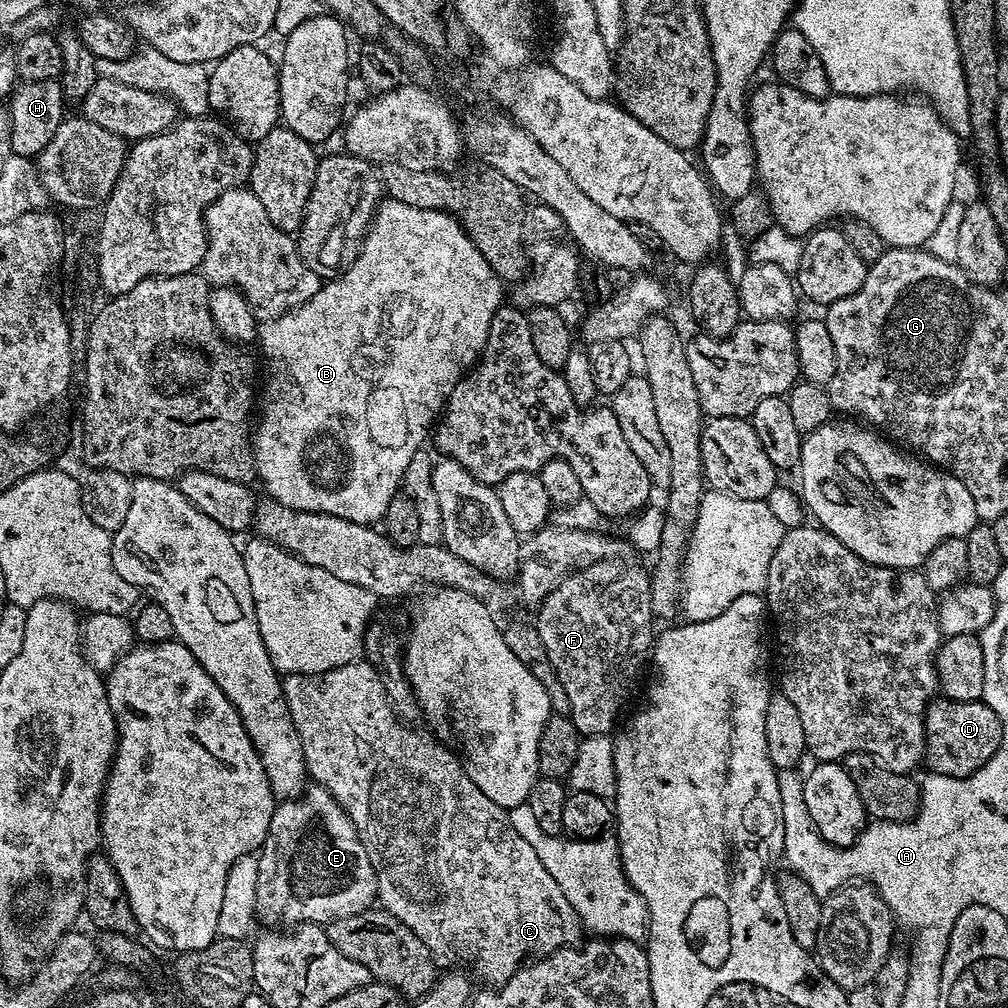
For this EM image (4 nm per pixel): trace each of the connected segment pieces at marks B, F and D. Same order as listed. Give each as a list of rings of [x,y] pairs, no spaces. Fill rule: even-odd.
[[[419,208],[417,212],[408,212],[408,228],[376,228],[369,231],[364,237],[364,249],[357,260],[339,276],[329,279],[318,290],[318,294],[314,294],[314,298],[310,298],[302,307],[265,319],[265,324],[263,321],[258,328],[258,345],[268,359],[268,381],[262,384],[264,421],[254,428],[256,474],[259,483],[264,483],[268,491],[265,493],[280,504],[293,508],[295,512],[321,512],[369,526],[383,521],[390,502],[398,495],[404,472],[410,466],[410,458],[414,458],[418,449],[425,447],[424,439],[427,436],[429,439],[430,429],[437,423],[444,405],[448,403],[448,395],[484,351],[492,320],[502,304],[500,287],[500,277],[476,249],[455,215],[443,210]]]
[[[624,558],[598,560],[577,568],[553,588],[535,613],[534,623],[542,638],[542,646],[546,646],[546,654],[558,674],[558,682],[562,682],[562,690],[566,690],[566,698],[570,698],[568,715],[581,737],[607,736],[617,727],[616,715],[628,696],[628,687],[636,676],[636,667],[644,651],[647,648],[649,651],[654,644],[651,575],[647,567],[639,568],[636,564],[628,563],[632,562]]]
[[[933,699],[924,710],[926,764],[938,776],[962,778],[978,771],[998,750],[1002,742],[1002,722],[989,704],[978,700]]]

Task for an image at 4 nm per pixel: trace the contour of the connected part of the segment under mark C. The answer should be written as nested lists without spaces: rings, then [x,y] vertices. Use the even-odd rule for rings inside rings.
[[[353,662],[335,668],[329,672],[323,672],[317,676],[290,676],[285,675],[284,701],[288,704],[288,713],[296,727],[296,733],[300,739],[300,745],[304,751],[304,767],[307,775],[312,776],[317,785],[324,787],[330,795],[340,803],[340,809],[348,815],[348,820],[354,826],[358,838],[364,847],[364,854],[370,858],[370,862],[376,871],[376,896],[382,903],[383,911],[388,912],[398,922],[402,922],[413,934],[424,943],[429,950],[435,949],[435,944],[445,944],[456,956],[472,963],[472,968],[485,980],[485,985],[499,986],[505,984],[521,967],[525,958],[543,958],[551,952],[557,952],[559,948],[576,946],[581,943],[582,921],[580,915],[572,909],[570,902],[562,894],[558,882],[550,878],[550,874],[542,866],[538,854],[534,854],[534,848],[530,846],[512,828],[508,821],[508,812],[500,808],[474,782],[464,773],[463,763],[455,755],[447,752],[443,743],[437,742],[431,735],[423,736],[415,732],[412,726],[401,722],[396,712],[389,703],[388,696],[384,692],[383,684],[377,671],[367,662]]]

